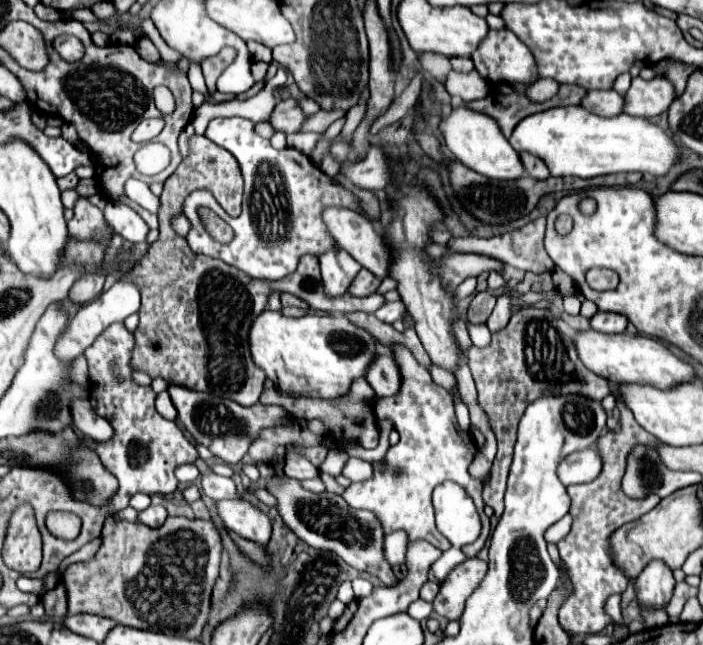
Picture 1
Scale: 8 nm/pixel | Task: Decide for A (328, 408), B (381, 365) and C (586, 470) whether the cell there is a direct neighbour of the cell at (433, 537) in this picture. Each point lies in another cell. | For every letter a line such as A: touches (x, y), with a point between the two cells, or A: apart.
A: touches (374, 415)
B: touches (399, 377)
C: apart

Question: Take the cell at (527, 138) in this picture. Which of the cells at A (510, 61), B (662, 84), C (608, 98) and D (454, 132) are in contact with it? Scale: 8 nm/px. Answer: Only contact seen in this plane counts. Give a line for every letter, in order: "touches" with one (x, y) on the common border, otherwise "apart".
A: apart
B: touches (636, 115)
C: touches (597, 114)
D: touches (512, 146)

